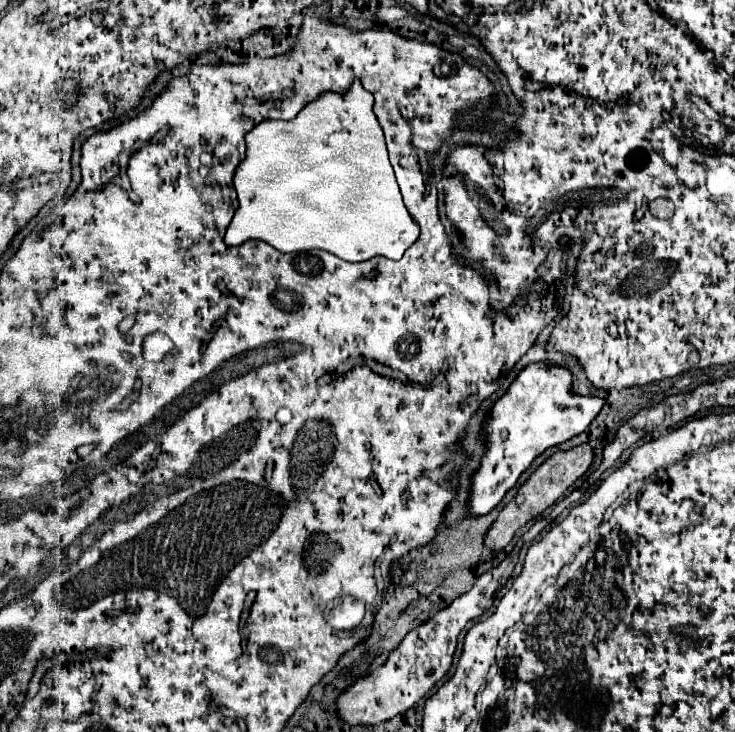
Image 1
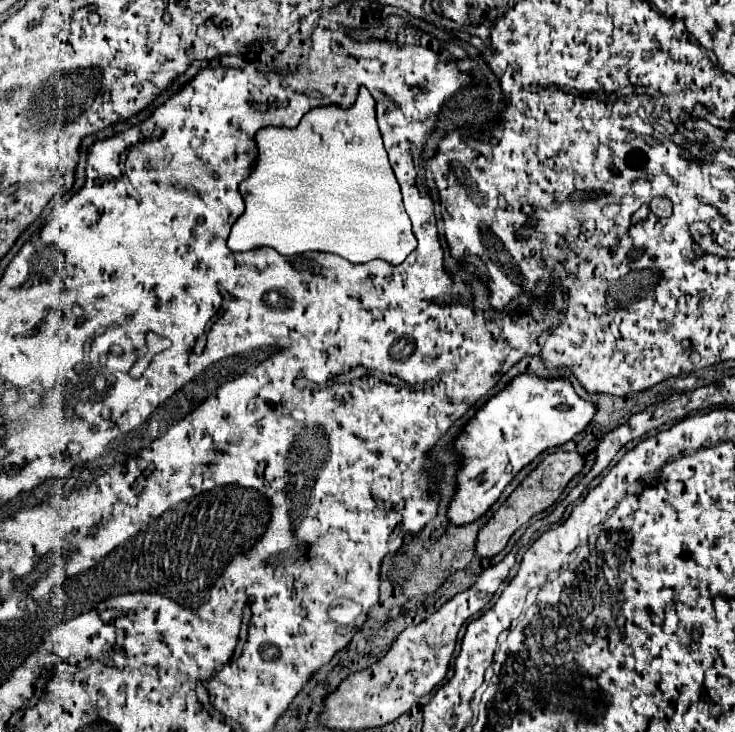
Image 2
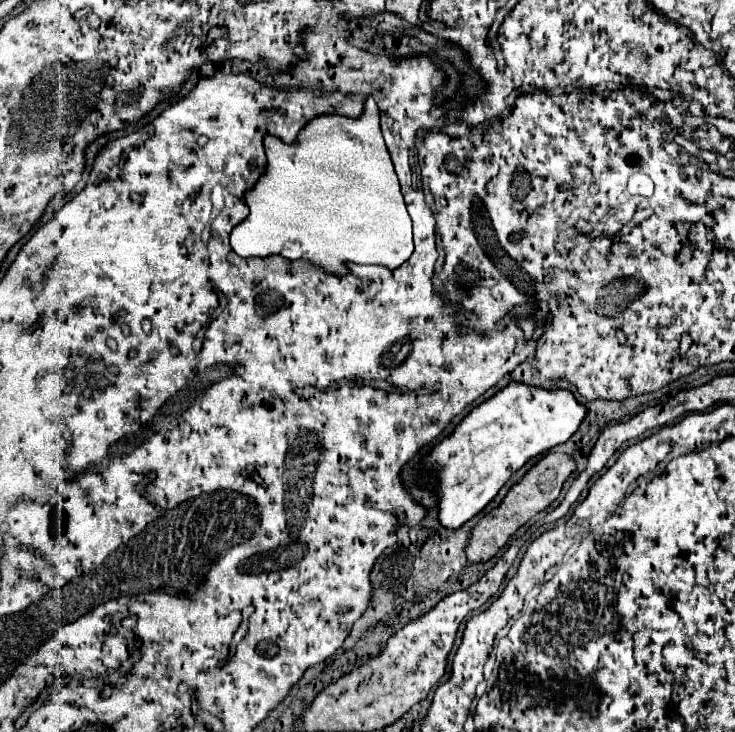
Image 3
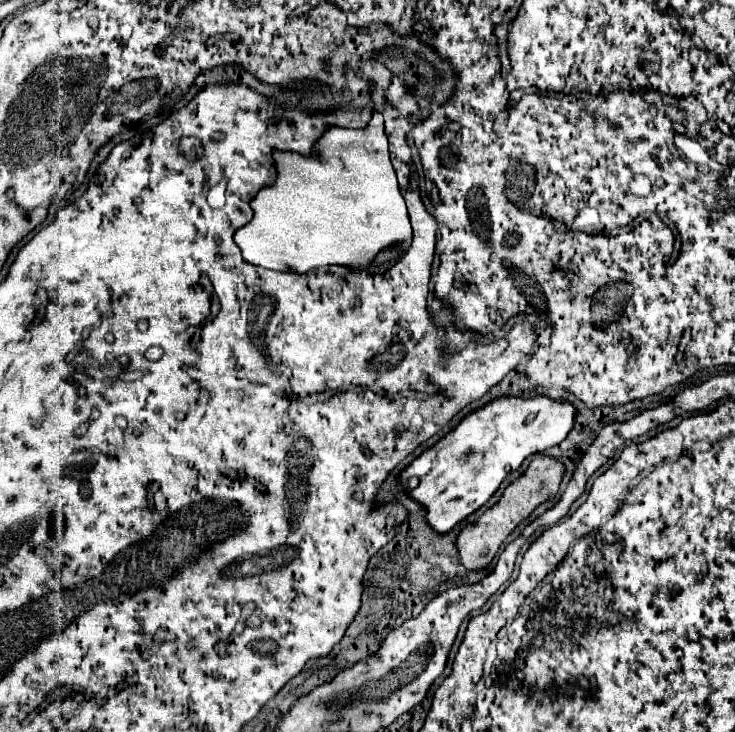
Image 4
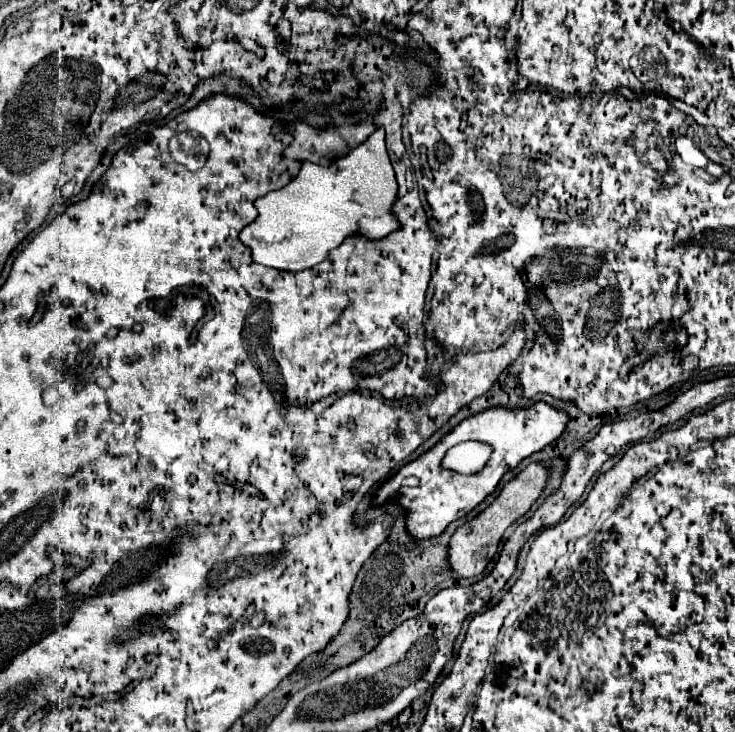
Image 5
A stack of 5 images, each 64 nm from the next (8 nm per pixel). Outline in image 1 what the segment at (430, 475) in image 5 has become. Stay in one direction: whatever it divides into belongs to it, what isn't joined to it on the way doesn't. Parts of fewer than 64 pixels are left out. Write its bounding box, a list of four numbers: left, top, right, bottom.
[468,362,604,516]

